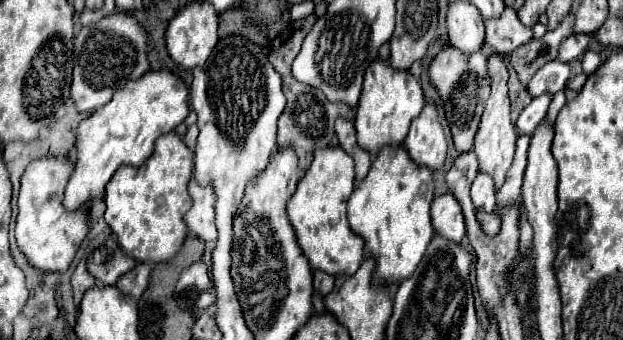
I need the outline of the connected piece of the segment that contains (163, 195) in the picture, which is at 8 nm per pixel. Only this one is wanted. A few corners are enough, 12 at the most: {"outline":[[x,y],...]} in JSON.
{"outline":[[176,133],[106,187],[104,219],[134,261],[186,239],[194,153]]}

